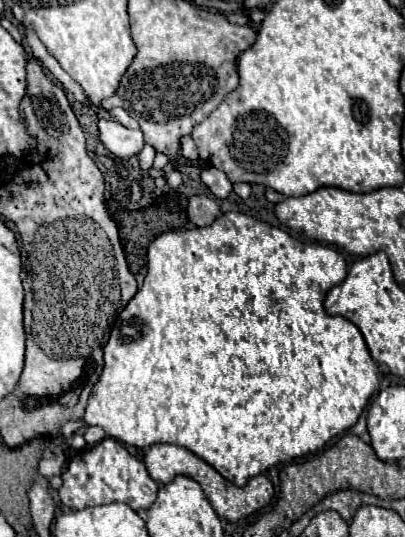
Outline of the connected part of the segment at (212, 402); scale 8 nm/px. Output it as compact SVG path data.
M224 213L208 227L194 229L174 229L156 237L148 247L148 263L146 277L138 293L130 299L124 311L118 315L110 339L104 347L104 371L96 385L92 387L88 407L82 421L68 421L58 436L50 442L53 451L66 439L72 437L82 425L98 425L110 437L124 441L128 445L146 449L154 443L172 443L186 447L196 453L208 465L212 465L224 479L242 487L250 477L264 473L276 463L285 463L286 459L298 459L316 453L324 447L332 437L352 427L372 399L374 392L380 386L378 365L370 357L366 341L358 327L348 319L339 315L328 315L324 311L324 299L328 289L342 283L348 267L342 253L322 245L322 243L302 243L290 237L286 231L262 223L254 217L242 213Z

